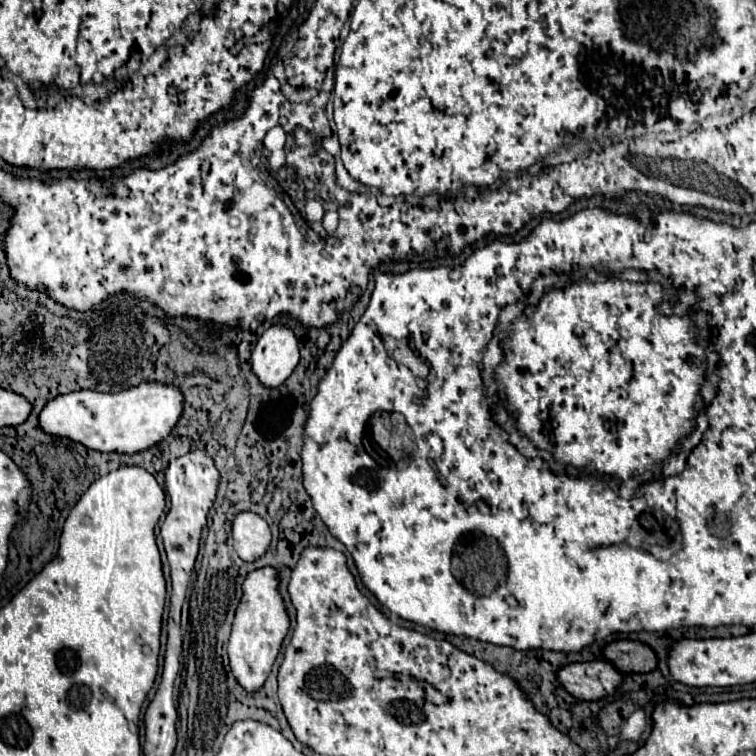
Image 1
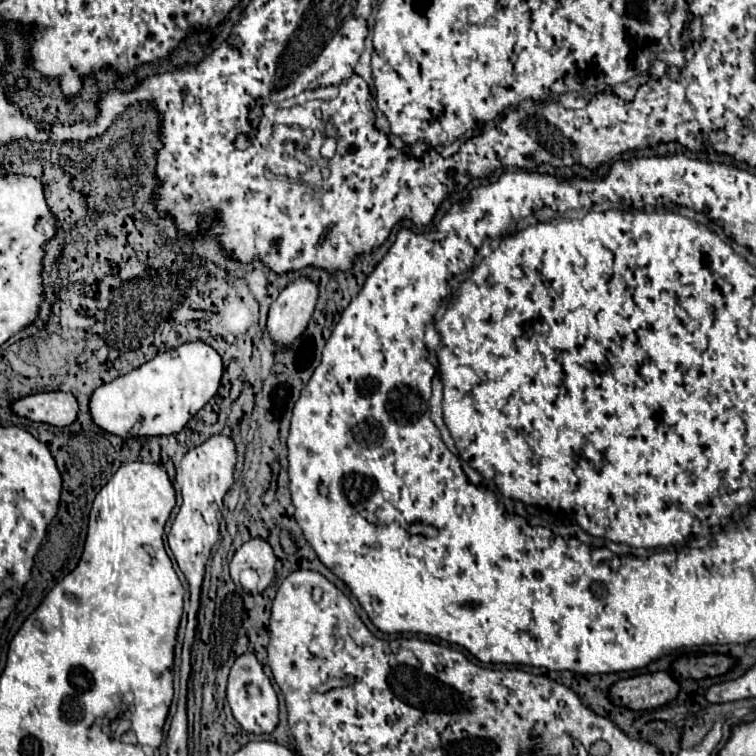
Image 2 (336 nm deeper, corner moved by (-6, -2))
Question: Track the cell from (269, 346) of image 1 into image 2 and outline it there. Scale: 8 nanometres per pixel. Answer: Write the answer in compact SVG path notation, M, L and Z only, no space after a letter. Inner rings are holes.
M300 276L290 282L278 298L272 302L268 312L268 332L280 346L290 346L308 326L314 306L318 300L318 286Z

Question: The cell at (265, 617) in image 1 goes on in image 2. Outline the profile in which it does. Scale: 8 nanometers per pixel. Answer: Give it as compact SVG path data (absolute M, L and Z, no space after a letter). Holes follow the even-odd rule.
M254 654L240 656L228 678L228 704L236 722L250 734L270 734L278 726L278 696Z

